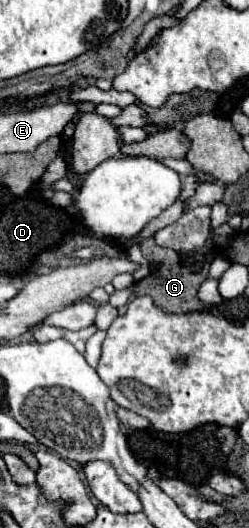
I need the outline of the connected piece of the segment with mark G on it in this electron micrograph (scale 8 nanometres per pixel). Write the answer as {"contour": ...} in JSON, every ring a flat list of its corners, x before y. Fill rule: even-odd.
{"contour":[[146,239,142,243,142,255,152,263,152,271,134,283,134,289,132,289,132,295,130,299,138,297,138,295,150,295,154,297,156,305,162,305,162,309,166,309,166,313,184,313,184,311,204,311,208,305,204,301,198,299,198,287,202,285,202,281,208,277,208,269,210,269,210,263,214,259,212,253,206,255,206,265,194,273,190,269,186,269,182,263,180,263,180,257,176,251,172,249,166,249,166,247,160,247,156,245,154,239]]}

